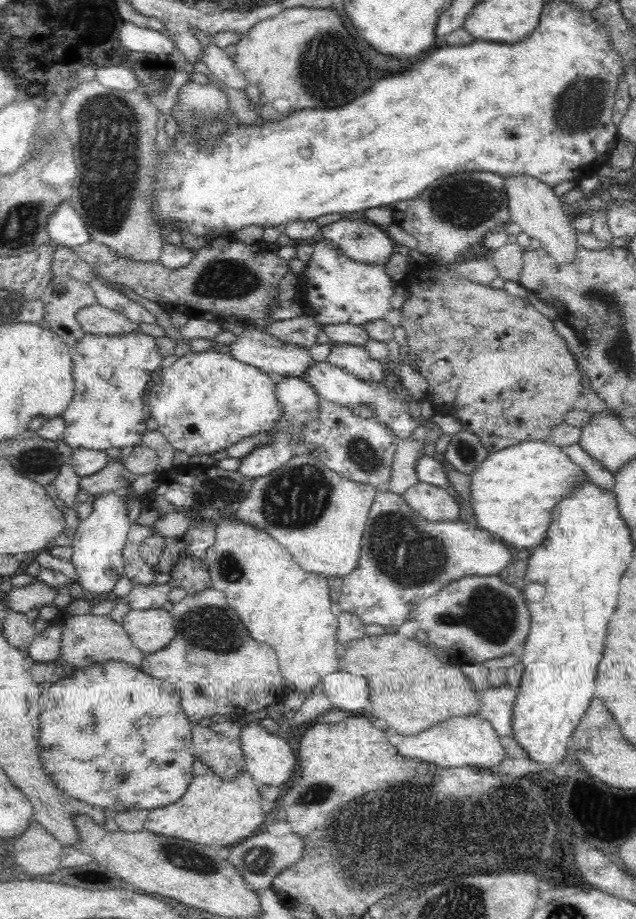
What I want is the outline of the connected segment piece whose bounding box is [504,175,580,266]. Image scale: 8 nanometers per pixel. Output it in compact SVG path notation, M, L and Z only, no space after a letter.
M528 175L504 178L504 188L508 195L509 215L514 223L530 239L540 241L540 246L551 258L561 266L574 266L578 260L578 234L571 217L563 211L561 198L556 196L554 189L547 187L534 177Z

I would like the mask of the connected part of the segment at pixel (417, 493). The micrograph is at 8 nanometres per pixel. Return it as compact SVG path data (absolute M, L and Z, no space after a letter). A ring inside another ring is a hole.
M420 481L407 488L402 495L413 512L430 522L459 520L458 507L462 503L440 487Z

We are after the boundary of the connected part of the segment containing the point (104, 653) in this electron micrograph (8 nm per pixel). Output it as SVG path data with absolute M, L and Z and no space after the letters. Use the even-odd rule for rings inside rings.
M74 614L65 620L59 654L61 662L83 669L108 661L124 661L141 670L145 656L146 654L134 646L123 625L114 621L108 614Z

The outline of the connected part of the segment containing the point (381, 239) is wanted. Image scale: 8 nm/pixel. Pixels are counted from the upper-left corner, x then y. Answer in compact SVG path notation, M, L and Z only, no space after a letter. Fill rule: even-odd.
M339 219L333 224L328 224L319 228L318 237L326 241L334 241L338 247L344 251L348 258L362 263L378 264L385 266L386 258L392 254L392 242L390 238L379 230L378 226L366 224L359 220Z

